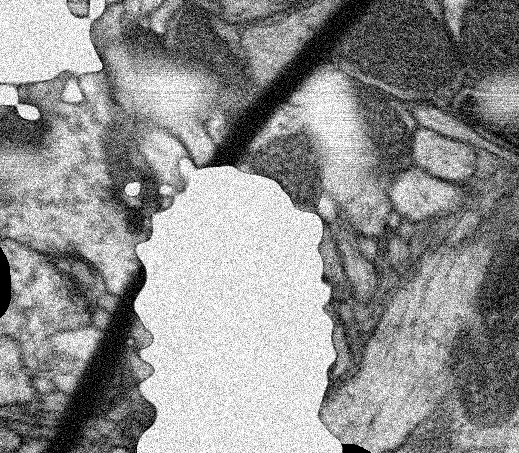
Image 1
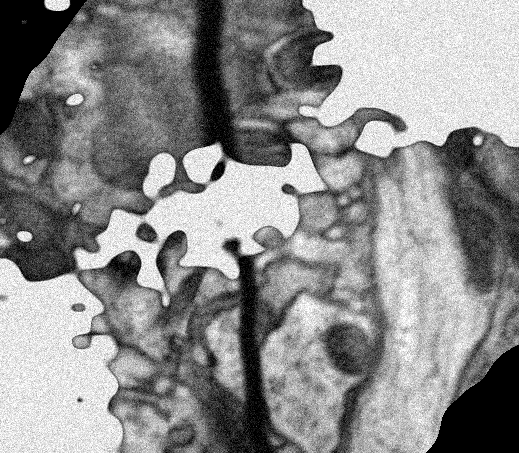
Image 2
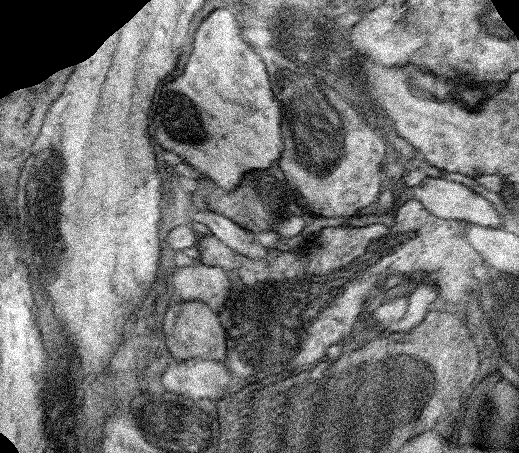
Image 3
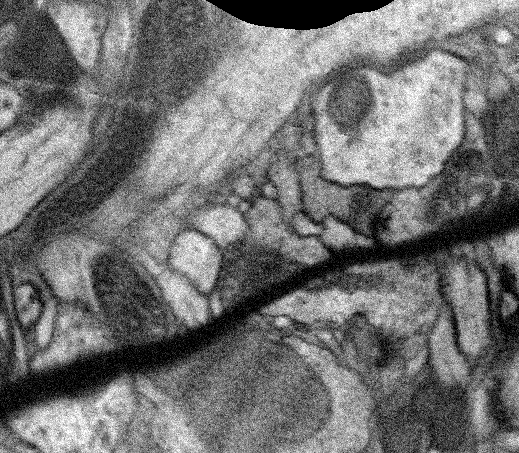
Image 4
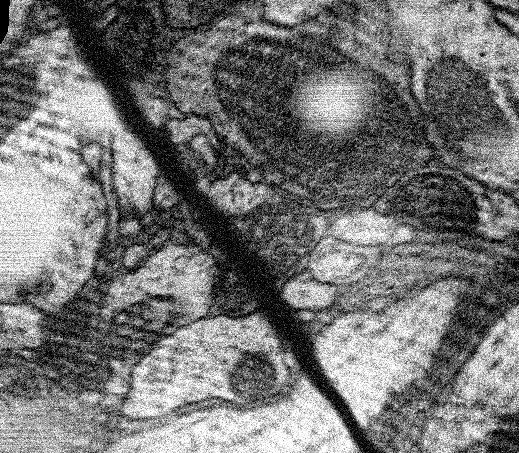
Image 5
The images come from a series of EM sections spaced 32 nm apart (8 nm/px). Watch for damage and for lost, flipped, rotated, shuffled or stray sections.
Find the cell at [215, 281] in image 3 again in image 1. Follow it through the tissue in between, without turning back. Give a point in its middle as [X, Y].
[418, 197]

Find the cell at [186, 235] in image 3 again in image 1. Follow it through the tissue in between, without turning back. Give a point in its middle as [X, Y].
[400, 257]

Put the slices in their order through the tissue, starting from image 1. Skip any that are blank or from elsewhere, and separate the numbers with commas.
1, 4, 2, 5, 3

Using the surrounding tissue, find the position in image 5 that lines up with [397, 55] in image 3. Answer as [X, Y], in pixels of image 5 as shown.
[27, 312]

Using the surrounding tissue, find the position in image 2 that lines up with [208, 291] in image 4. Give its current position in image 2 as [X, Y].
[286, 125]

